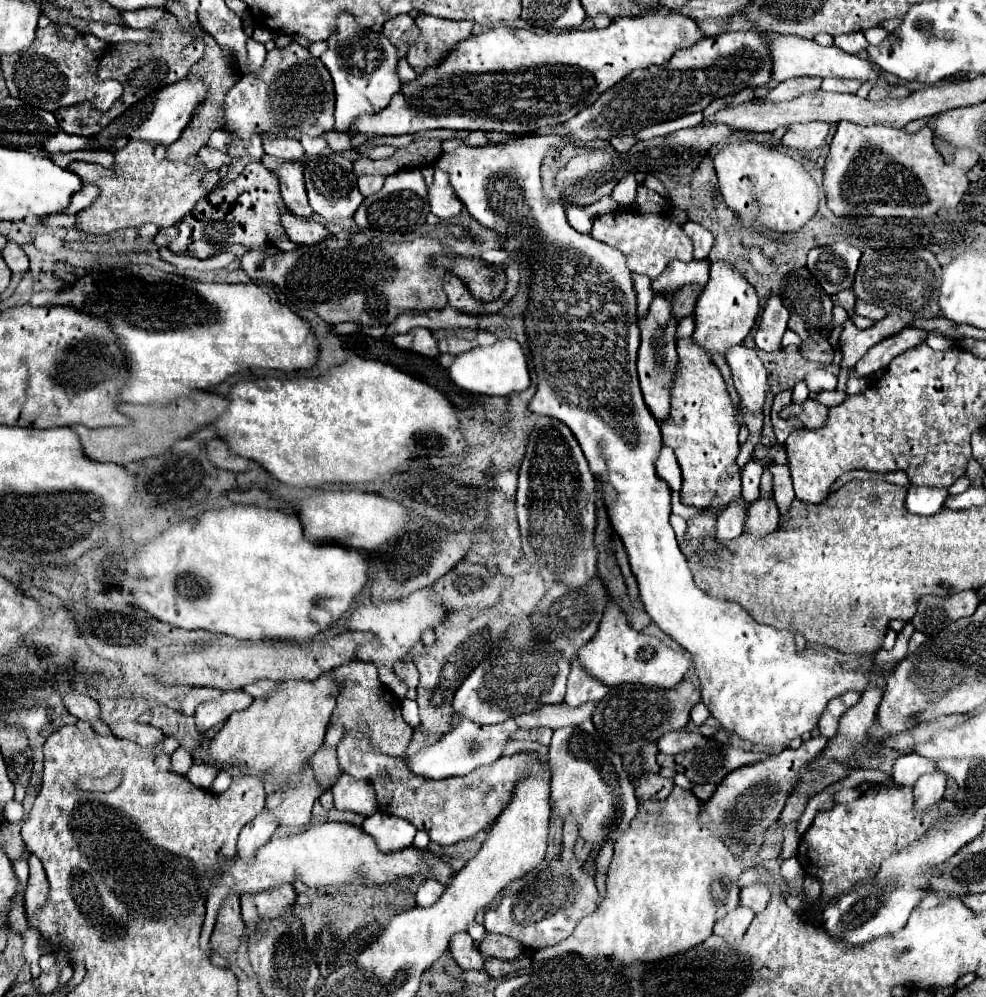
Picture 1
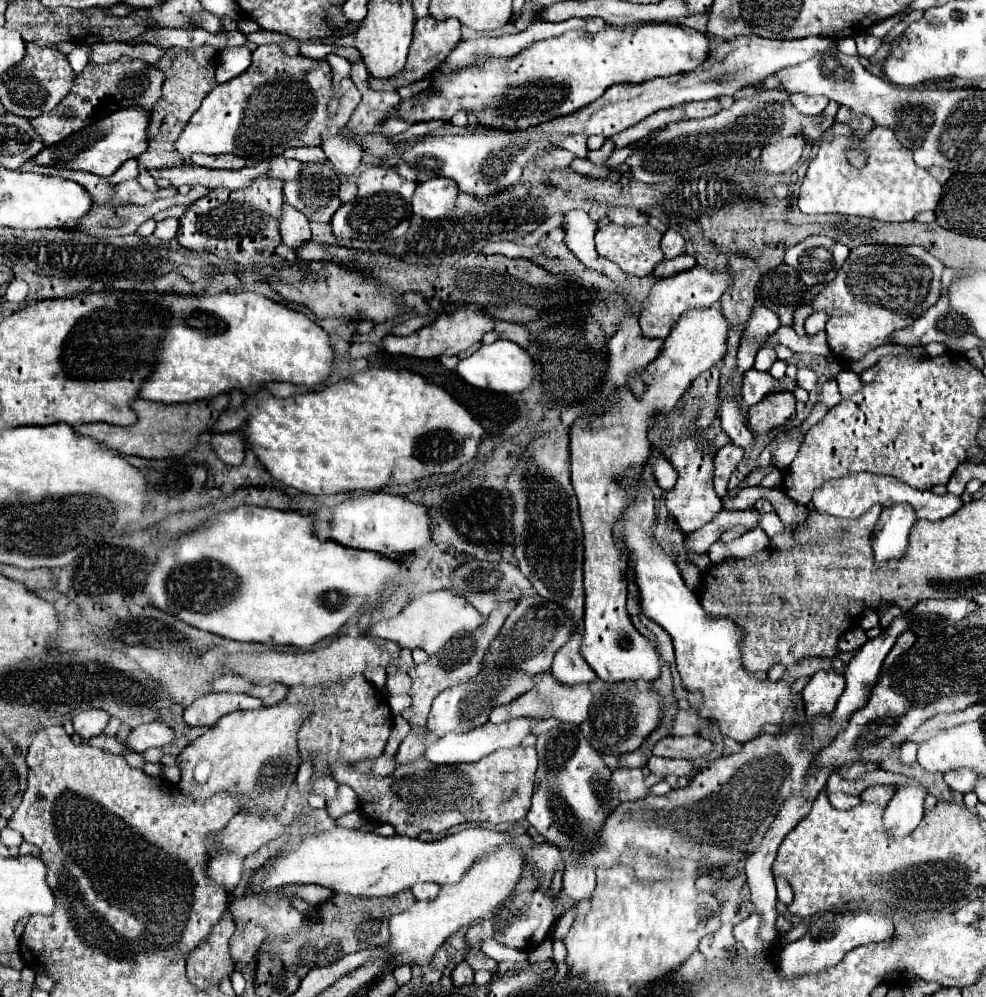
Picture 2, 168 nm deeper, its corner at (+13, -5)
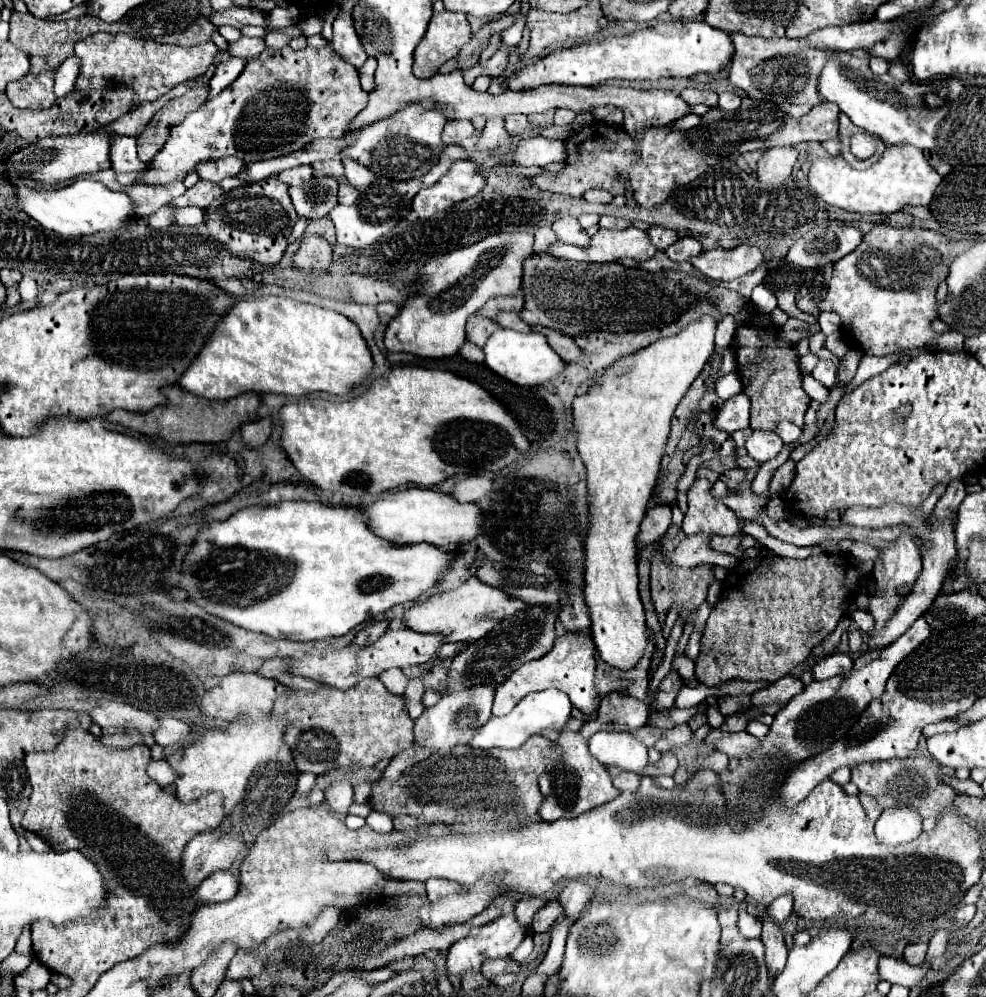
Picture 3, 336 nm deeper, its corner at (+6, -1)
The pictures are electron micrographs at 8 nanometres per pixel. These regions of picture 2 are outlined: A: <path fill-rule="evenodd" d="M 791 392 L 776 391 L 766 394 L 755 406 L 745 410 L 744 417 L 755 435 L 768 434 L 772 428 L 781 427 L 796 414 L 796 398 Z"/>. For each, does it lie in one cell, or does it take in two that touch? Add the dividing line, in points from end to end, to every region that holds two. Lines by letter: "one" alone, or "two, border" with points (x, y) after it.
A: one

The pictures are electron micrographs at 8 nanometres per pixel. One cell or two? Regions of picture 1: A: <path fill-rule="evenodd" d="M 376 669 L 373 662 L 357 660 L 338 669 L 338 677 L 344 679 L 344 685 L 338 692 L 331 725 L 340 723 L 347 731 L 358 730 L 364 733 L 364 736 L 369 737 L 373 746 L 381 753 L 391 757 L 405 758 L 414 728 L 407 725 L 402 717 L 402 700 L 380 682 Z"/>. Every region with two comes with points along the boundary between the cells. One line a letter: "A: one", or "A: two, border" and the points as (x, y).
A: one

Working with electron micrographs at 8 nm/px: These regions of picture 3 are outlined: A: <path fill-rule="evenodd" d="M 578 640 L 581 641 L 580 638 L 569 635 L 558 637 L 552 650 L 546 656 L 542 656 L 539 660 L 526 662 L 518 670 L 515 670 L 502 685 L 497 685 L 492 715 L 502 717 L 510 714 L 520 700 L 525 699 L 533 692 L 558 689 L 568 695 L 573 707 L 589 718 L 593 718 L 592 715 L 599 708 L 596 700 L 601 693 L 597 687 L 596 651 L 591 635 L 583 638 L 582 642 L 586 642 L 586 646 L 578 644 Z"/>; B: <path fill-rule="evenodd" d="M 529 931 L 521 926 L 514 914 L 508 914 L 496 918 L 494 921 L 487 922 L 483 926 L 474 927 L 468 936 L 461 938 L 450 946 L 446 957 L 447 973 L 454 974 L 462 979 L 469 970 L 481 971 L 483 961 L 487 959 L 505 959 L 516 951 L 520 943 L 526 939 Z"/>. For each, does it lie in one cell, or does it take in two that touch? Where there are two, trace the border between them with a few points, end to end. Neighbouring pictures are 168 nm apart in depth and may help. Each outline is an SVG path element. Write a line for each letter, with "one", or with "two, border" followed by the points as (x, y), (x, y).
A: one
B: one

